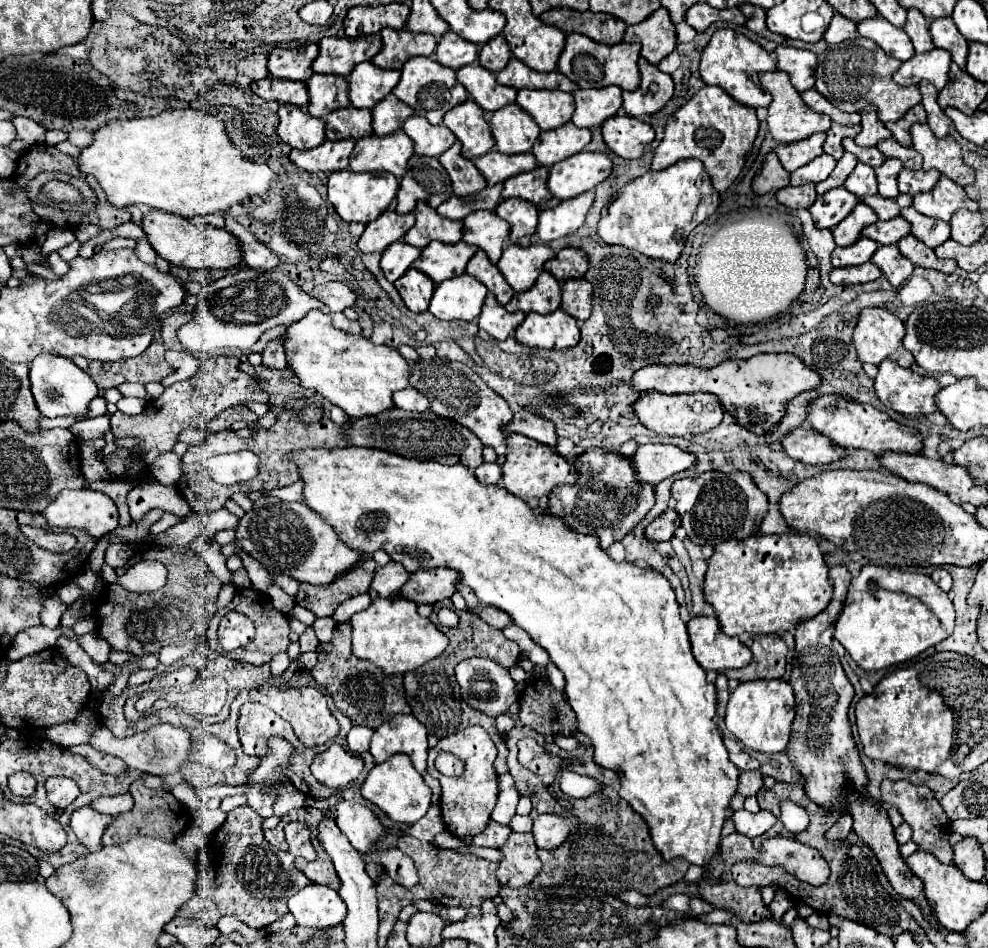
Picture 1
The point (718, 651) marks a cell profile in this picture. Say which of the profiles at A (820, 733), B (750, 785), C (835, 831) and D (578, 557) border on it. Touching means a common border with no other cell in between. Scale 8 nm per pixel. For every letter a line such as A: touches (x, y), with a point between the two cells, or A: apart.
A: apart
B: apart
C: apart
D: touches (691, 649)

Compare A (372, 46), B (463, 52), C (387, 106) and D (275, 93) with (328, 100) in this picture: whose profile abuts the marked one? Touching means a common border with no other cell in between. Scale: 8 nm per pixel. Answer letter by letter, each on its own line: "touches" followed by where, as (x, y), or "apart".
A: touches (330, 74)
B: apart
C: apart
D: touches (307, 94)

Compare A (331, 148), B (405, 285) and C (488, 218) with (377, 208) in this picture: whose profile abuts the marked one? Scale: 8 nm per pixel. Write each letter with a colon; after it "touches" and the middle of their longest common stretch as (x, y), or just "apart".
A: touches (340, 170)
B: apart
C: apart

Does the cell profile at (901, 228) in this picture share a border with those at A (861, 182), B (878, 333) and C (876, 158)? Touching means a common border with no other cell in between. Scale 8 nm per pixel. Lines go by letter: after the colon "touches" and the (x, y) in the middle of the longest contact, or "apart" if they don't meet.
A: apart
B: apart
C: apart

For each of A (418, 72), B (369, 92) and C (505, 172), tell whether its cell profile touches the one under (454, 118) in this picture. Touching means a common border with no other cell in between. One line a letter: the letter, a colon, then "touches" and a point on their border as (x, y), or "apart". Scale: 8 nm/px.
A: touches (452, 108)
B: apart
C: touches (483, 153)

